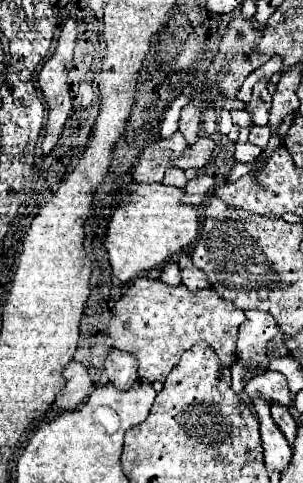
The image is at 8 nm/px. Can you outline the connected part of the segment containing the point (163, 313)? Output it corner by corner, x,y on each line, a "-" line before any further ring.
139,277
117,301
107,333
115,349
123,349
139,361
139,377
153,383
165,381
179,357
199,343
199,339
215,349
225,367
231,367
237,361
235,341
237,329
243,321
243,311
239,311
231,301
219,297
213,287
189,291
185,285
171,287
161,279

